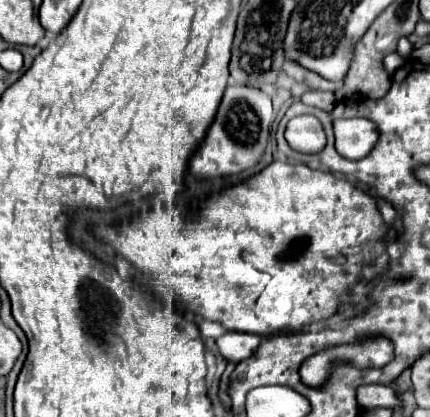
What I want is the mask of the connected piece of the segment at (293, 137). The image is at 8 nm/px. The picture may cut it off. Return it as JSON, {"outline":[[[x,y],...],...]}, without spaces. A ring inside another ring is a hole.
{"outline":[[[299,115],[287,123],[287,143],[299,153],[319,153],[325,147],[325,131],[317,117]]]}

